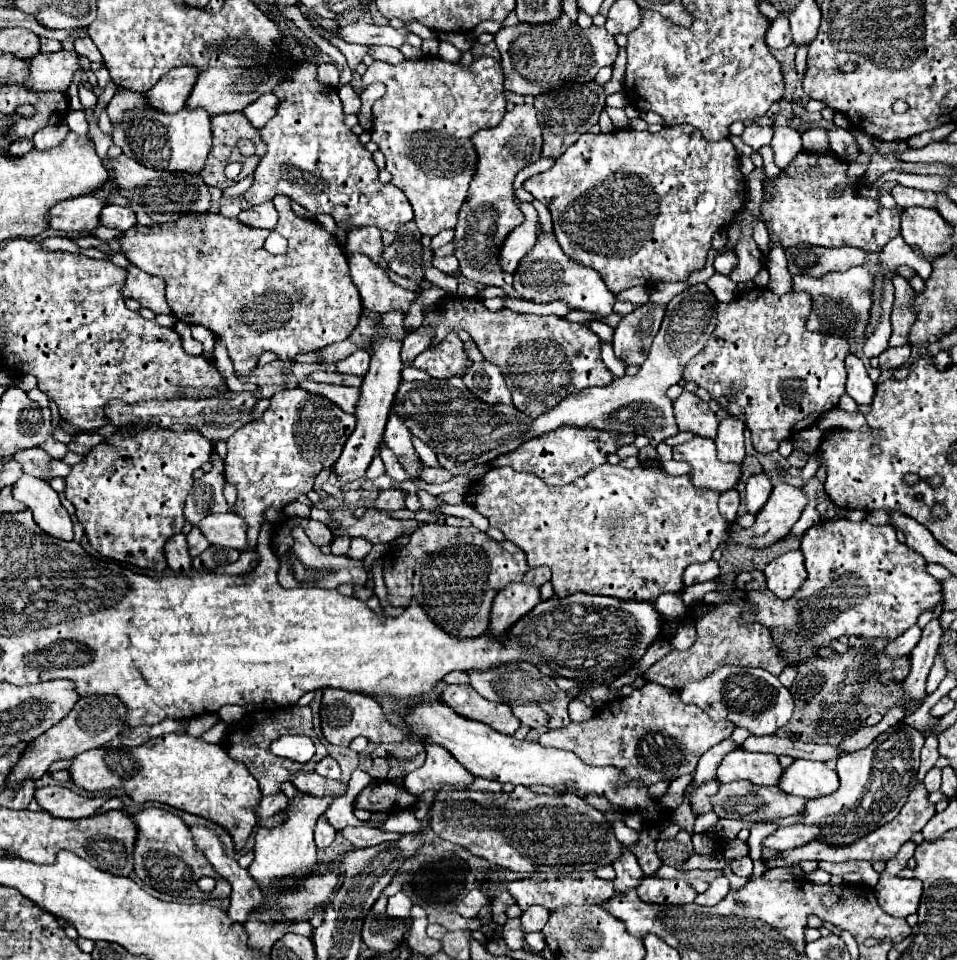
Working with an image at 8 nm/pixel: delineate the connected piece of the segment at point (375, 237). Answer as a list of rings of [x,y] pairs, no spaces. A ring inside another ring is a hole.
[[[362,227],[362,229],[354,229],[348,233],[348,241],[346,241],[346,251],[350,255],[354,253],[364,253],[368,255],[376,265],[380,265],[382,269],[388,269],[382,253],[384,253],[384,245],[382,245],[382,233],[378,227]]]

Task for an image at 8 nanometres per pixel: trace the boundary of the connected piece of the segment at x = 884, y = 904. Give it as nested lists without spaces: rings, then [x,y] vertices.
[[[880,873],[880,881],[874,887],[880,907],[892,917],[908,917],[918,911],[922,897],[922,881],[918,879],[900,879],[886,873]]]

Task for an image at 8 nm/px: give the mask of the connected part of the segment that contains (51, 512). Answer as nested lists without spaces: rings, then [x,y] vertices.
[[[24,473],[14,485],[14,497],[32,511],[34,521],[40,525],[42,531],[56,539],[74,539],[72,519],[68,511],[62,507],[58,493],[46,481],[40,481]]]

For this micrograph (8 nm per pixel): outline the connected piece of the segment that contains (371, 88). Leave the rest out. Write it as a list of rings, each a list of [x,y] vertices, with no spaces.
[[[372,83],[368,85],[362,93],[360,93],[360,99],[362,99],[362,109],[360,109],[360,115],[364,117],[370,117],[370,109],[372,109],[372,103],[376,99],[380,99],[384,95],[384,85],[382,83]]]

